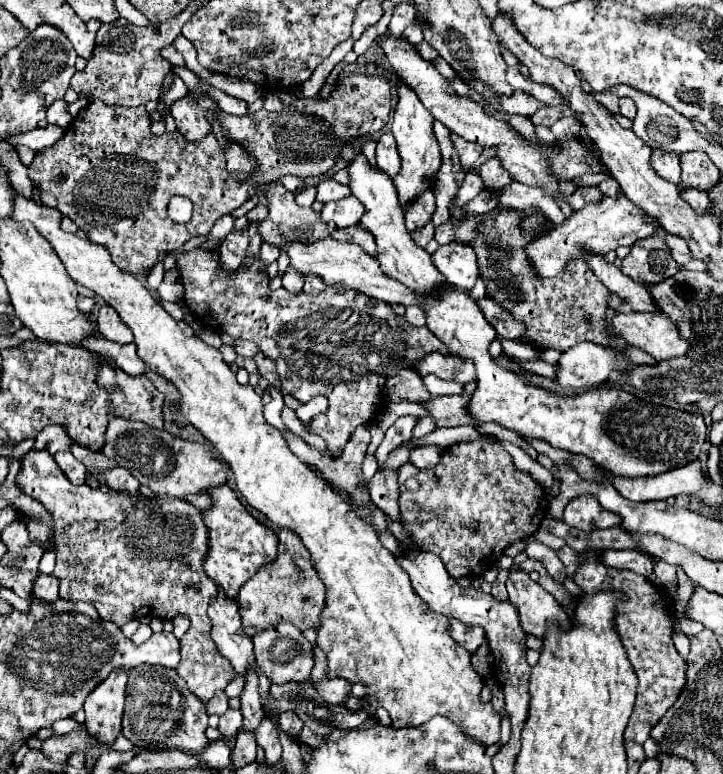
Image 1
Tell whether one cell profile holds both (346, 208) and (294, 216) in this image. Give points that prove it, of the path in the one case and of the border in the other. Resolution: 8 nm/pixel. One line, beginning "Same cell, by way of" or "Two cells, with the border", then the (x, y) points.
Two cells, with the border (320, 213), (321, 219), (323, 221), (335, 224), (336, 228)

